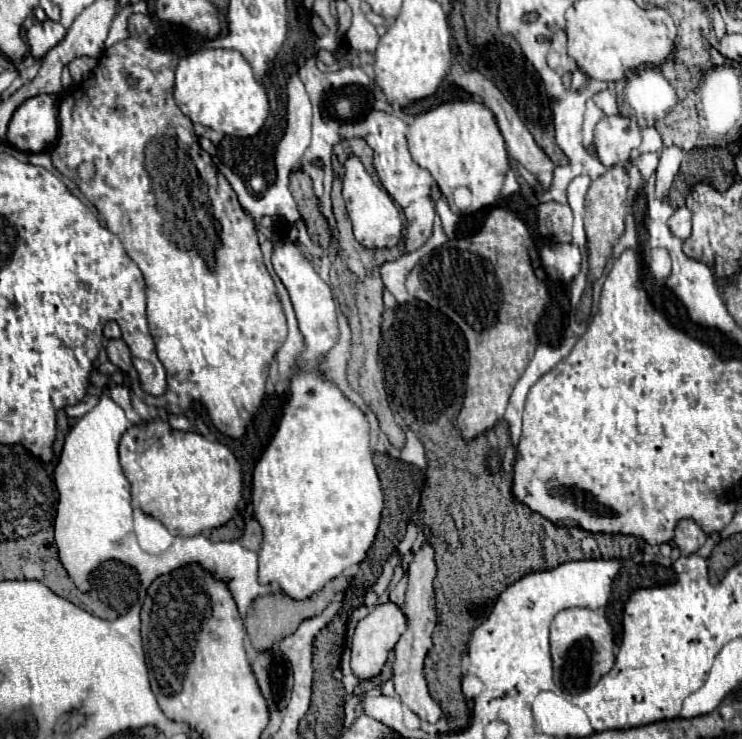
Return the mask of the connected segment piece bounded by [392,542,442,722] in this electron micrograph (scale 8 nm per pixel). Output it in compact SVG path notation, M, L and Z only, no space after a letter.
M424 542L422 548L414 554L410 568L408 568L408 590L406 590L406 604L404 604L404 614L408 620L408 628L406 632L400 636L394 654L394 686L398 696L402 698L402 702L414 712L418 714L422 720L428 722L436 722L442 716L440 706L430 698L428 694L428 686L424 680L424 670L422 670L422 662L426 658L428 648L432 646L432 632L436 626L436 602L434 602L434 588L432 582L436 578L436 562L434 562L434 548L430 542Z

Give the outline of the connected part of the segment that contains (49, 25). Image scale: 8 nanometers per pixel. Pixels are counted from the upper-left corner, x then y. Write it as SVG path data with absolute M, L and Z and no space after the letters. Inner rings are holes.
M44 20L32 24L32 28L26 30L26 40L30 46L30 54L34 60L42 60L56 44L64 40L66 28L60 22Z

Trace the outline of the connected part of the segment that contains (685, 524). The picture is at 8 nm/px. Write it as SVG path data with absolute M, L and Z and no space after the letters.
M680 520L674 534L674 544L684 556L694 554L706 540L706 532L694 520Z

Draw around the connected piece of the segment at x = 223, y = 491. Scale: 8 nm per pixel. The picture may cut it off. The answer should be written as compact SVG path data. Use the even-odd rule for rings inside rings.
M164 420L132 426L120 440L120 464L132 484L132 506L160 520L172 536L198 536L224 526L242 500L242 468L236 456L224 444L172 430Z

